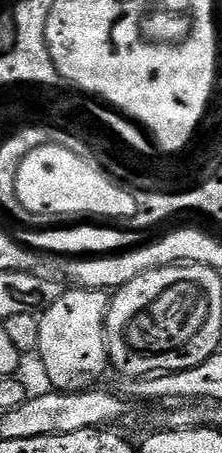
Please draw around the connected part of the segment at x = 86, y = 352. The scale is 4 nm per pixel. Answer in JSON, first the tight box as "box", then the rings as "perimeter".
{"box":[37,288,111,393],"perimeter":[[[68,288],[53,303],[53,307],[38,314],[41,323],[41,343],[37,358],[52,390],[77,393],[90,389],[103,372],[108,372],[107,312],[111,297],[105,289]]]}

